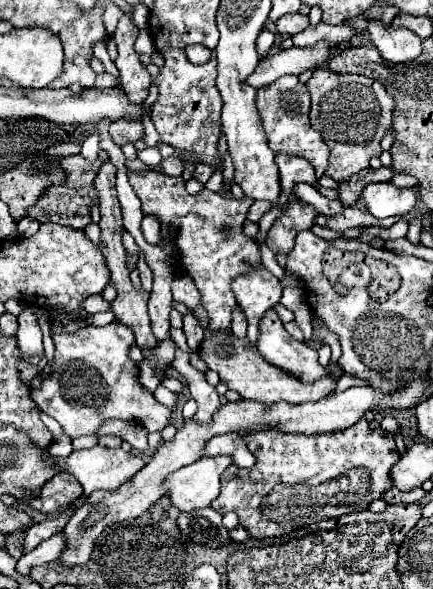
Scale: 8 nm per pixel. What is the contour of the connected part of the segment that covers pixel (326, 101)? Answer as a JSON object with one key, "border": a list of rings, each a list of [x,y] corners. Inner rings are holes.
{"border":[[[318,68],[306,82],[306,88],[312,94],[310,124],[330,148],[330,164],[324,174],[342,182],[366,170],[370,158],[382,154],[380,140],[392,126],[394,98],[386,92],[384,84],[360,74],[334,74]]]}

